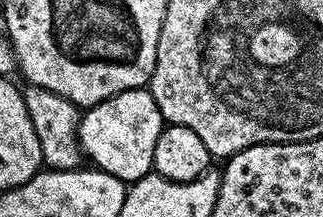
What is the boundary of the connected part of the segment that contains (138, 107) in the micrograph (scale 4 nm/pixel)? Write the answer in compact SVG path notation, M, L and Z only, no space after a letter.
M149 88L129 89L89 106L81 114L78 142L91 166L133 183L153 170L156 139L160 139L163 128L160 107L156 107L156 99L152 99Z

